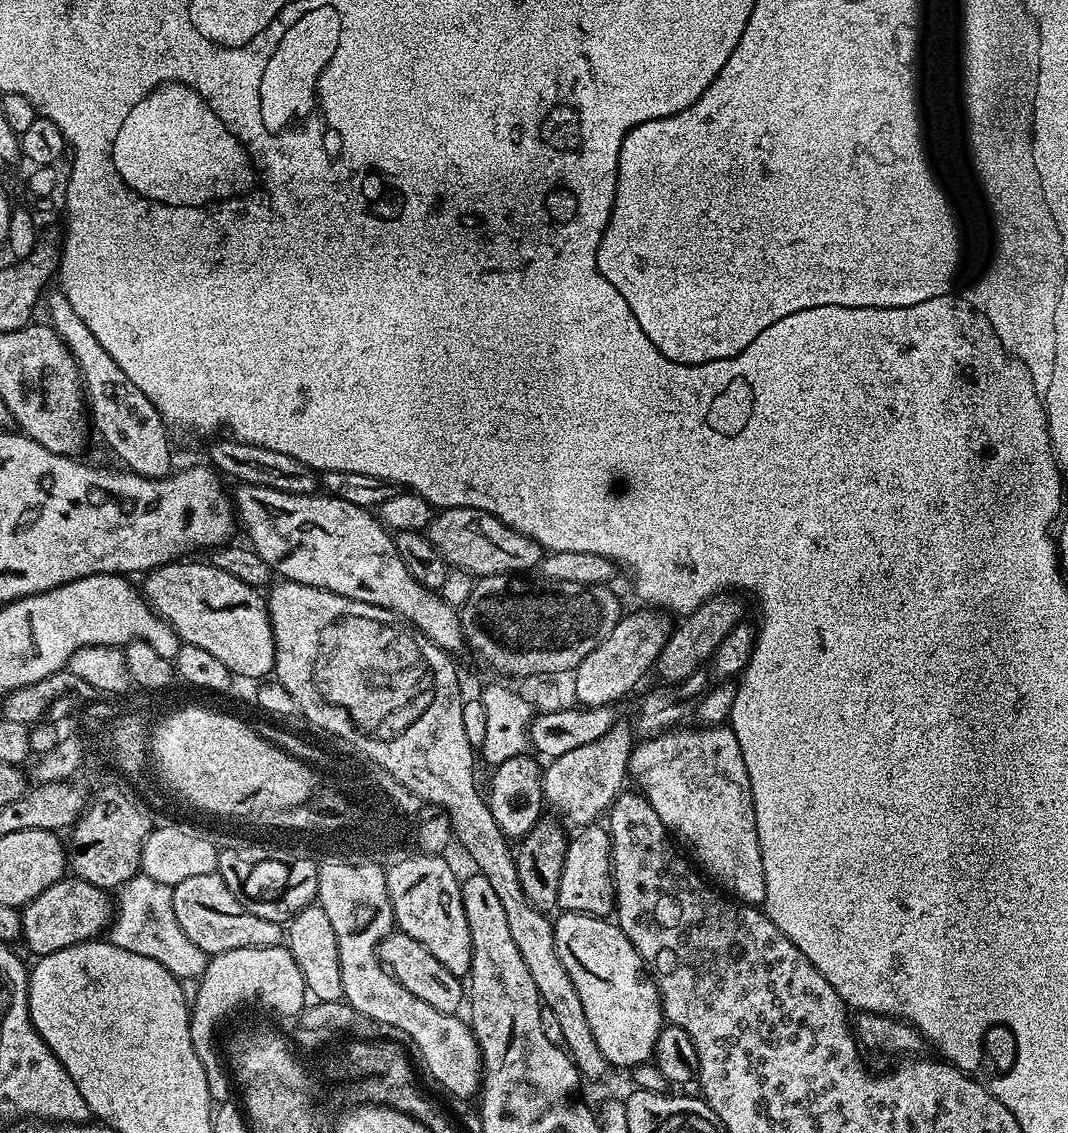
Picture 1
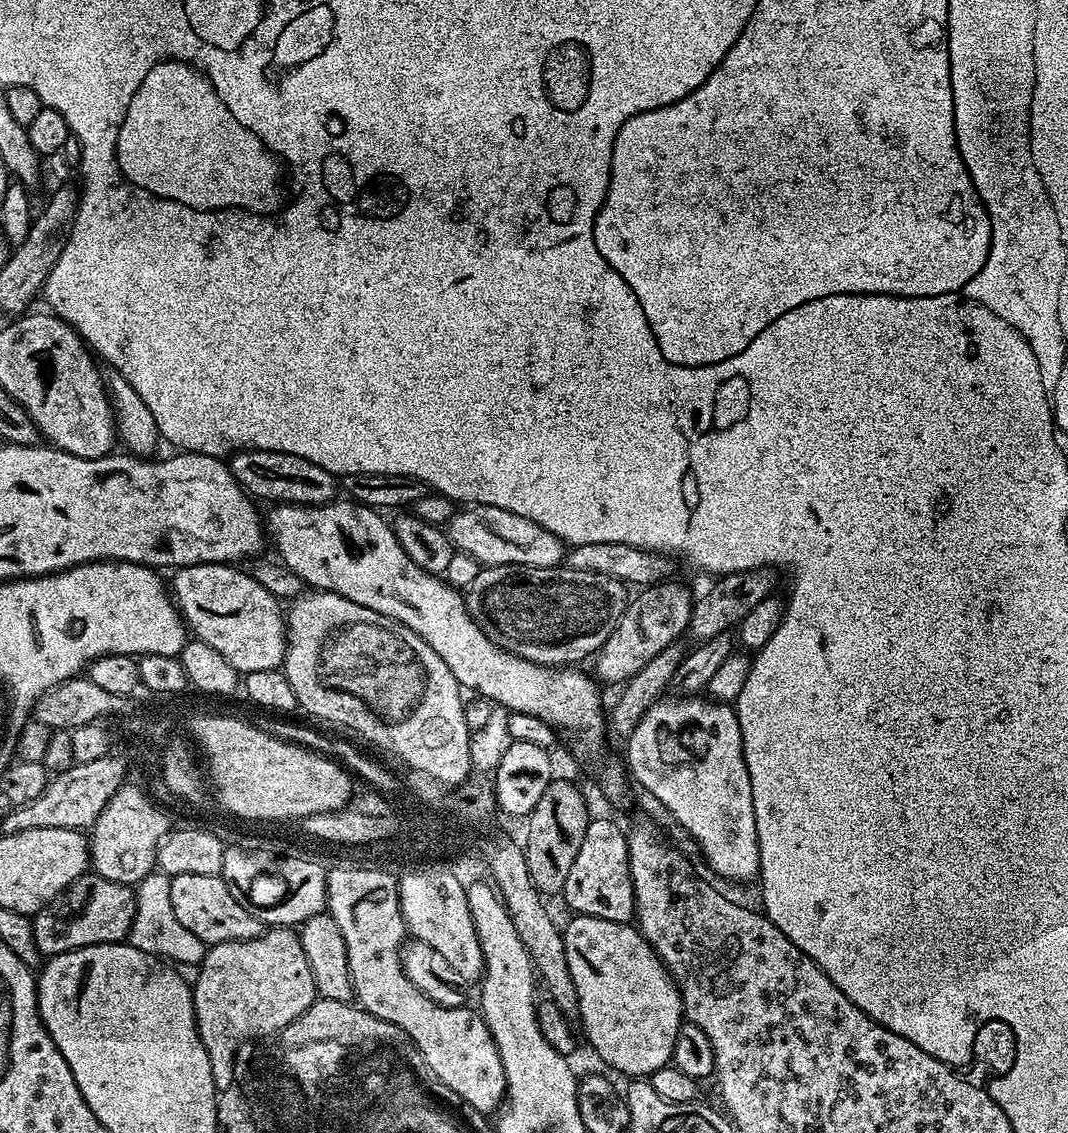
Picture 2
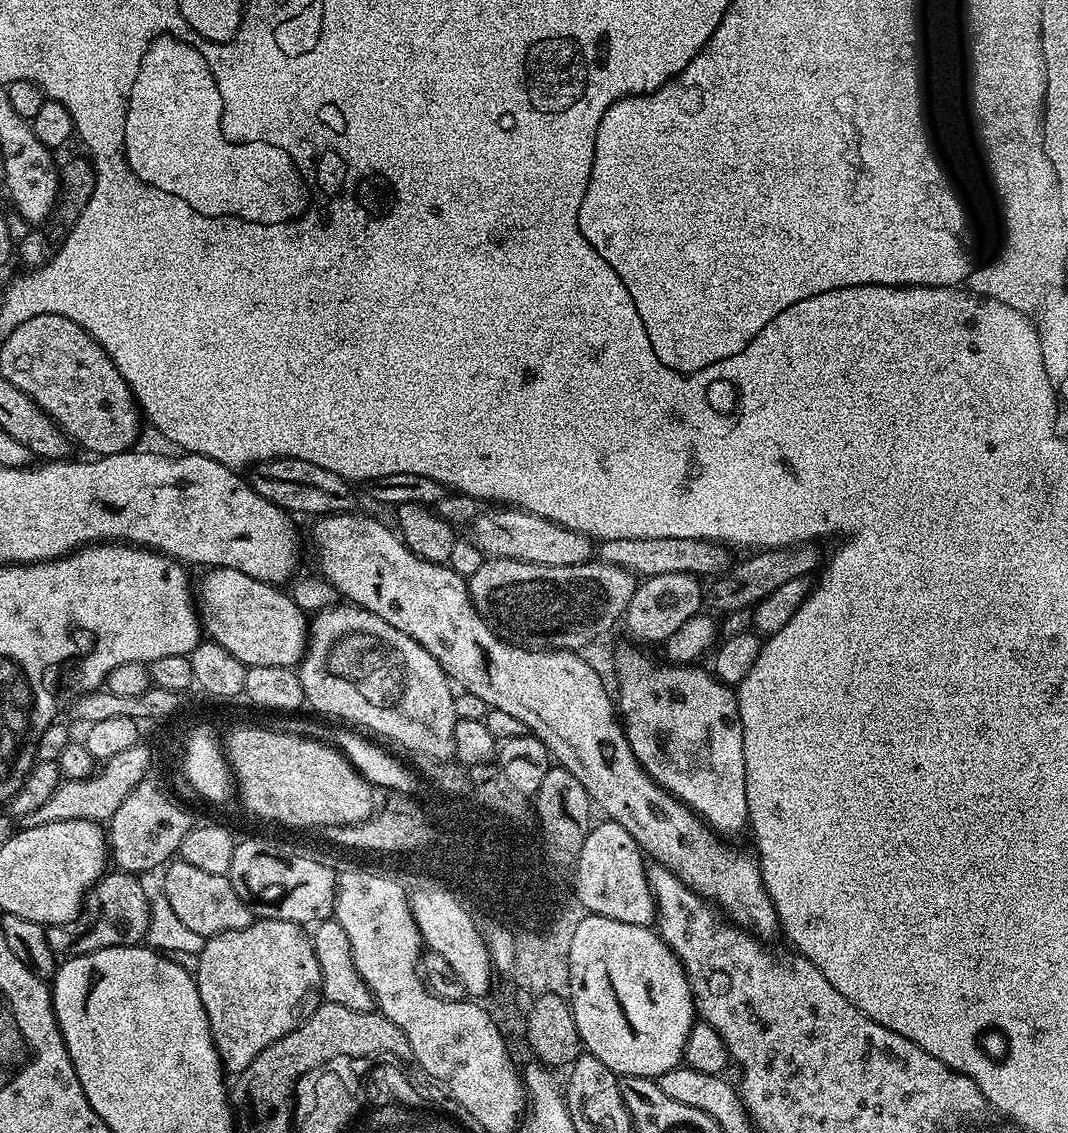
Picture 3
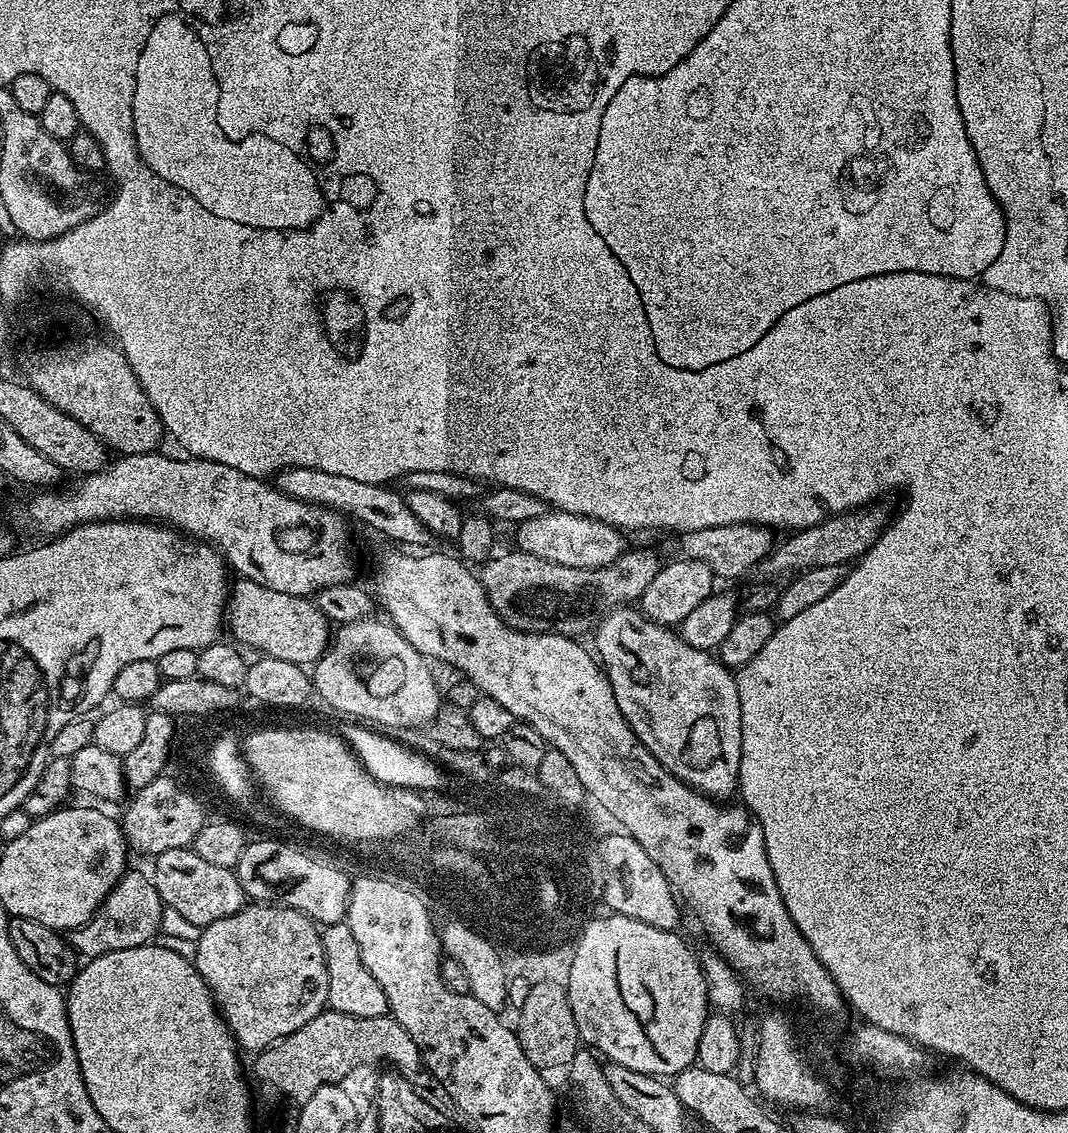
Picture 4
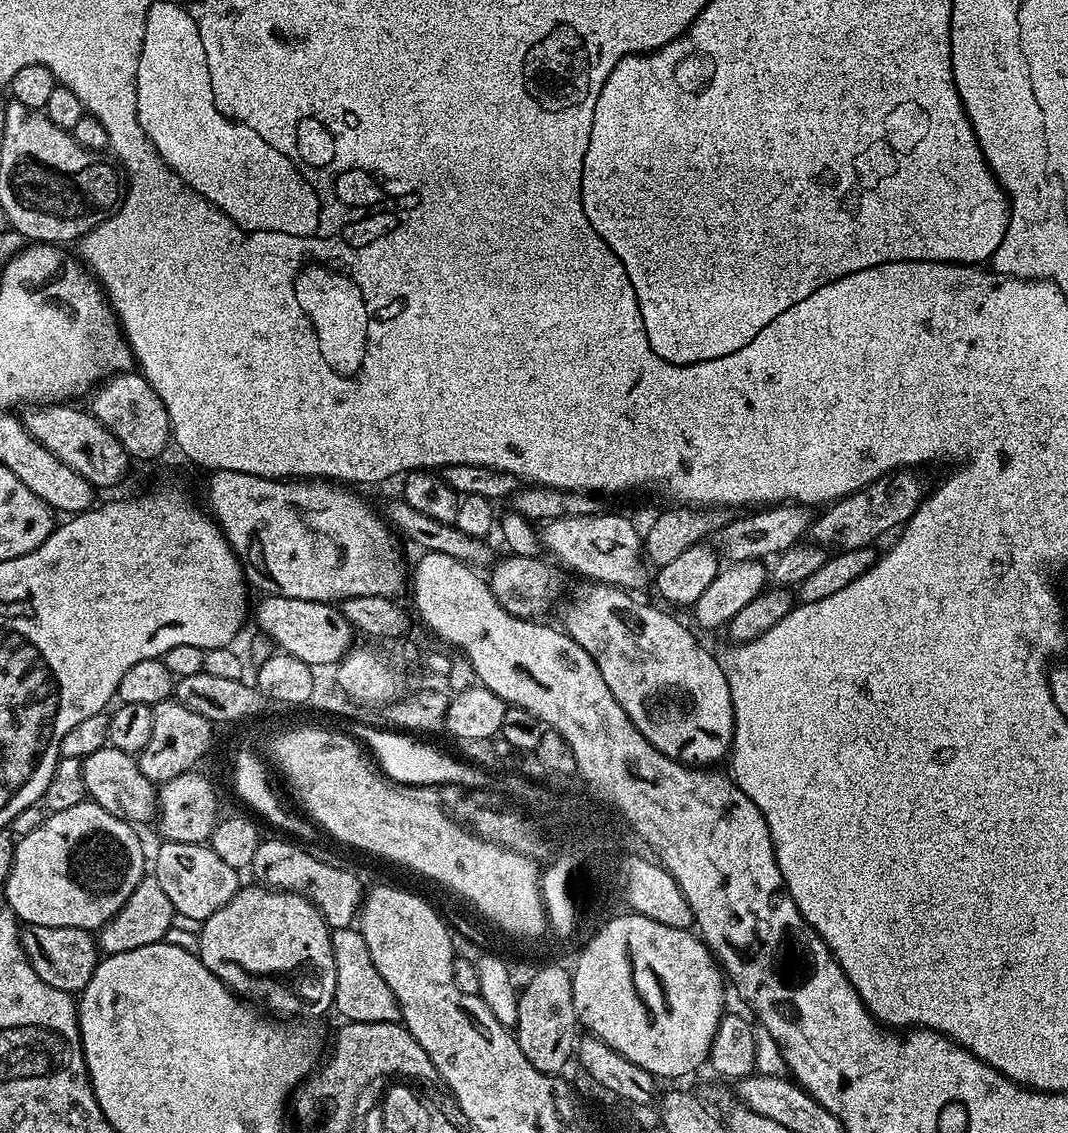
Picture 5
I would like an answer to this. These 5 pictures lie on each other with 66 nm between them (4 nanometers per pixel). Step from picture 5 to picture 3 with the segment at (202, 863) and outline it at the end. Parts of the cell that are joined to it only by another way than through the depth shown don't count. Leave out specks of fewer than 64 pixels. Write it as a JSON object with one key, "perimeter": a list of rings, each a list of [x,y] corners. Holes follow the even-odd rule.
{"perimeter":[[[176,858],[163,869],[164,888],[162,894],[169,900],[171,909],[178,914],[178,919],[189,930],[202,937],[216,936],[226,930],[242,930],[250,926],[254,914],[234,894],[234,886],[227,876],[206,874],[206,870],[198,870],[198,866],[190,866],[185,860]]]}

